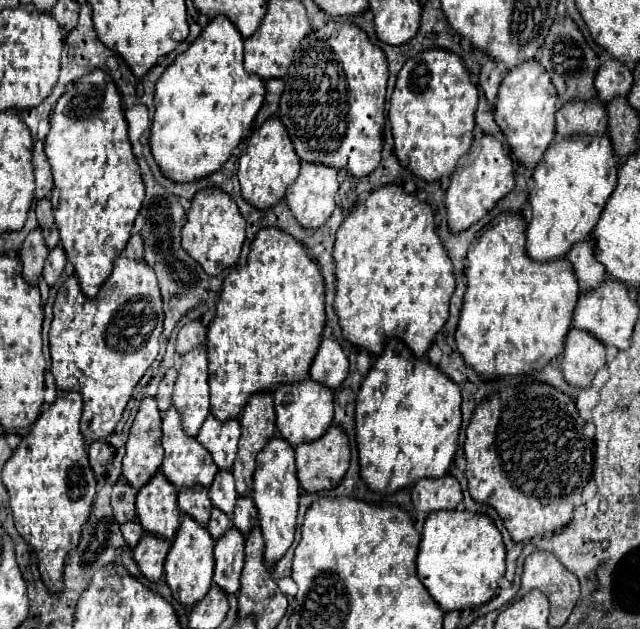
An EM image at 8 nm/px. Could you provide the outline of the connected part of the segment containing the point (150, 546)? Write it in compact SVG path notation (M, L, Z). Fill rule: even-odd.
M146 534L138 546L134 548L134 560L140 568L140 572L150 580L150 582L158 582L164 576L164 560L168 554L170 542L164 538L156 538L152 534Z

